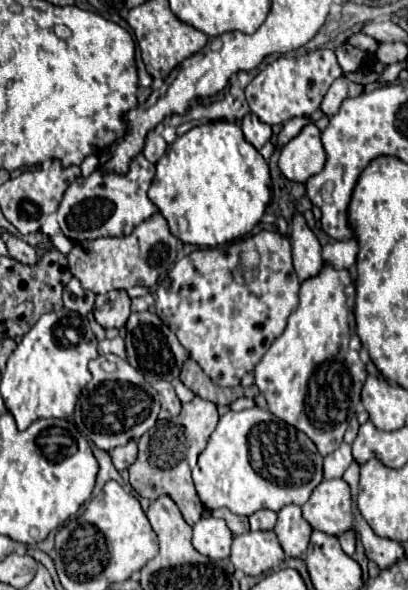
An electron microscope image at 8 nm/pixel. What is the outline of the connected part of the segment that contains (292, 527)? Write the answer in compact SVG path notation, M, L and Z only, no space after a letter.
M286 505L282 511L278 511L274 533L278 535L286 557L302 557L306 553L312 527L302 517L302 509L298 505Z

